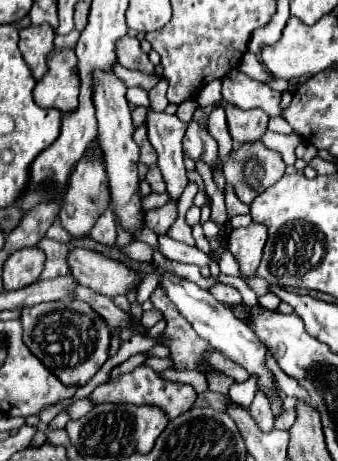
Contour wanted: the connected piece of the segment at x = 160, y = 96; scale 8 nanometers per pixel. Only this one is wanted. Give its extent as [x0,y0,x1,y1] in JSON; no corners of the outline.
[148,78,168,112]

